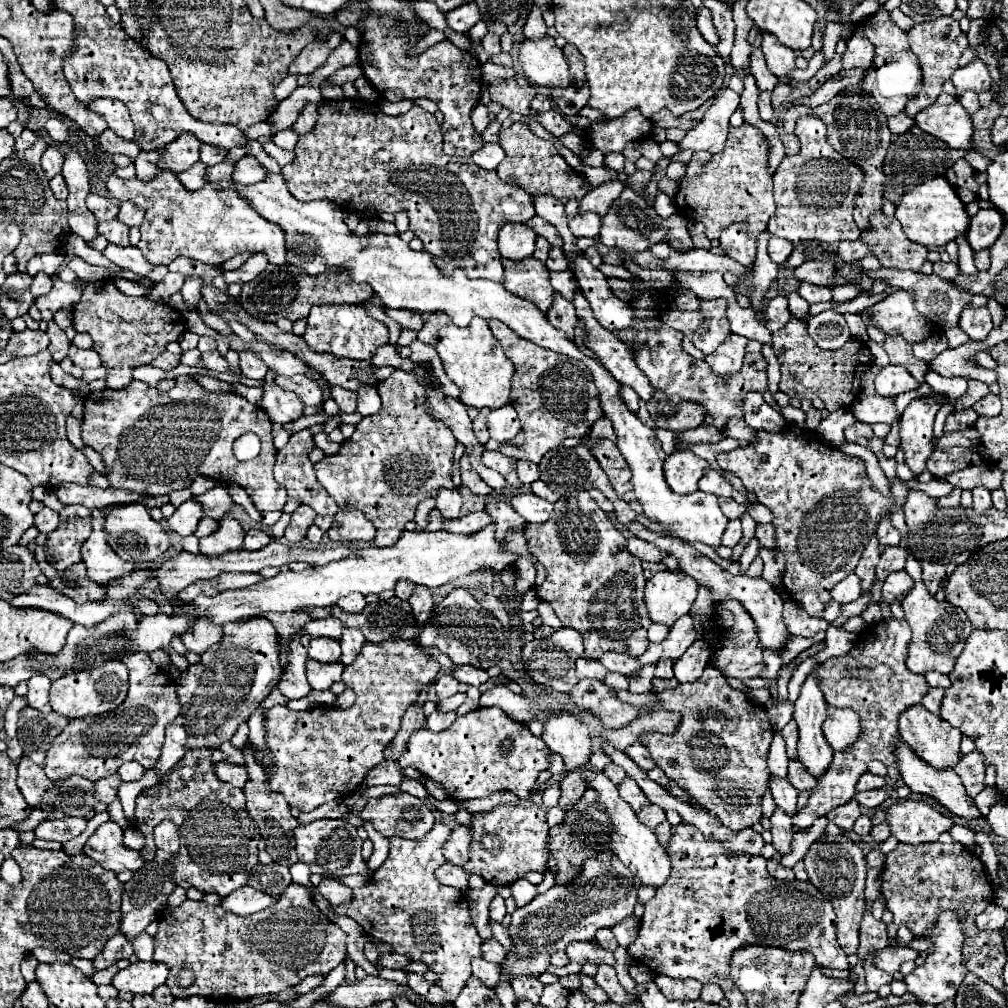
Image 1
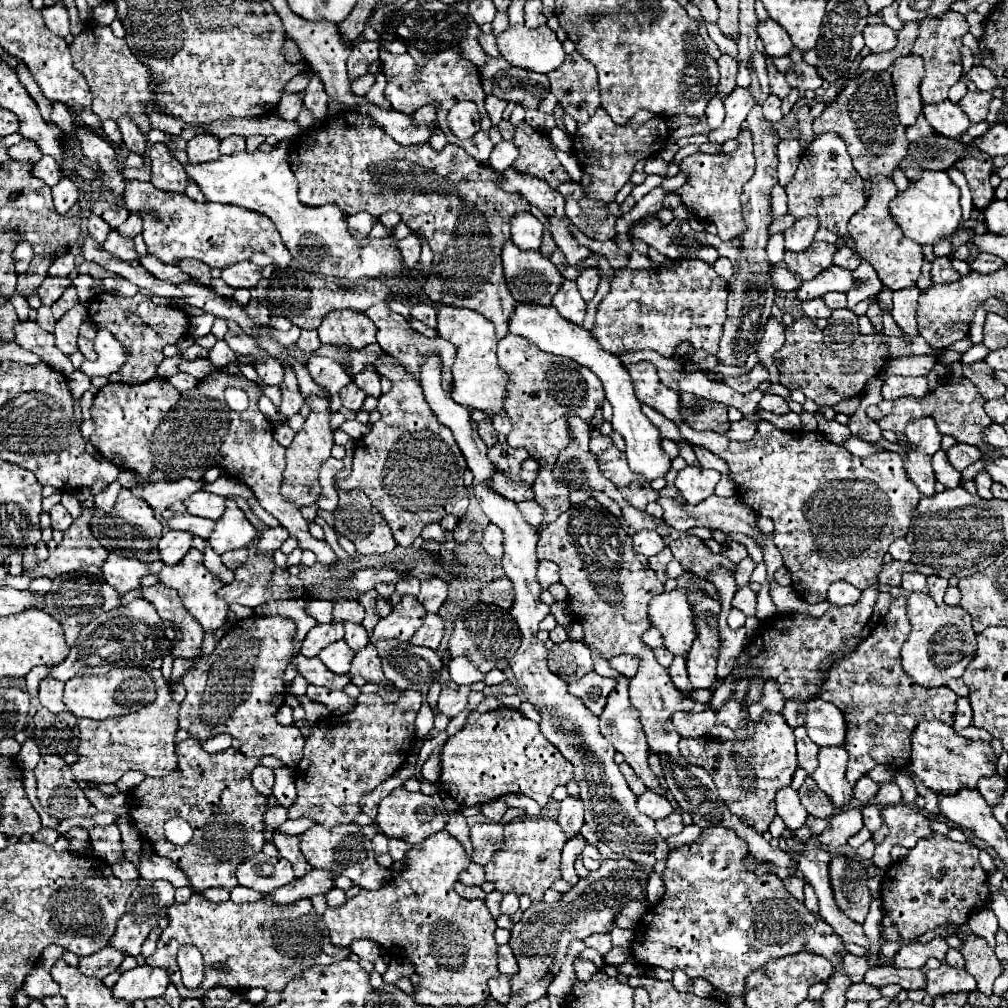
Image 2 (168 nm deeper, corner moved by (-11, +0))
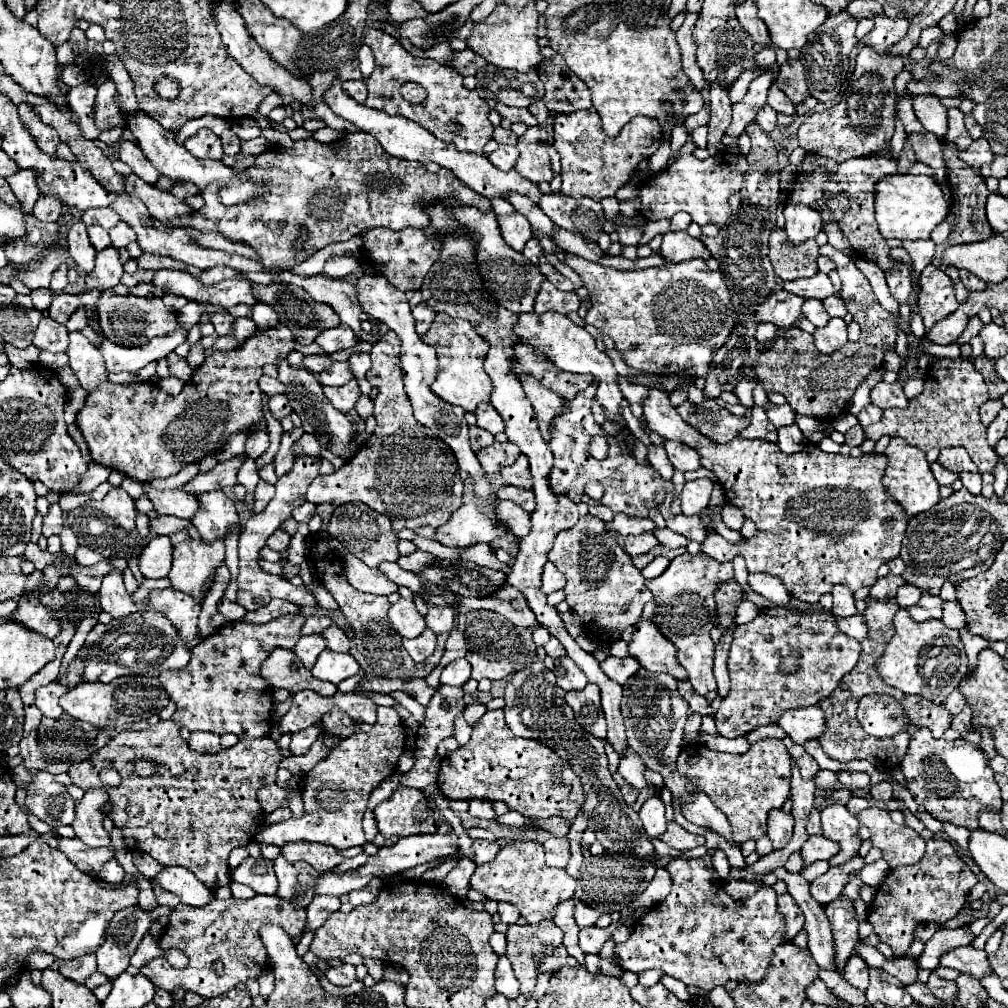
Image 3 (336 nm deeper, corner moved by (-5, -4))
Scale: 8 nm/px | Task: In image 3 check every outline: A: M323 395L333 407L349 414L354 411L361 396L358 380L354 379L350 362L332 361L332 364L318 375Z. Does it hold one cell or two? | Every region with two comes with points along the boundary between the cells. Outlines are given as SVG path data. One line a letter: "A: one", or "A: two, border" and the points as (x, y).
A: two, border (353, 379), (351, 378), (338, 386), (322, 386)

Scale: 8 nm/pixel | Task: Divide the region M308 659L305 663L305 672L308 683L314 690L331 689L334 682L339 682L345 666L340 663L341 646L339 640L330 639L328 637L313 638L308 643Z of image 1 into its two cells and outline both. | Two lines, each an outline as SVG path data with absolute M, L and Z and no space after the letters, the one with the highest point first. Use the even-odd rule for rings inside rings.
M328 637L313 638L308 643L308 658L323 664L340 662L341 646L339 640Z
M308 658L305 663L305 672L308 683L314 690L331 689L334 682L339 682L345 666L340 662L323 664Z

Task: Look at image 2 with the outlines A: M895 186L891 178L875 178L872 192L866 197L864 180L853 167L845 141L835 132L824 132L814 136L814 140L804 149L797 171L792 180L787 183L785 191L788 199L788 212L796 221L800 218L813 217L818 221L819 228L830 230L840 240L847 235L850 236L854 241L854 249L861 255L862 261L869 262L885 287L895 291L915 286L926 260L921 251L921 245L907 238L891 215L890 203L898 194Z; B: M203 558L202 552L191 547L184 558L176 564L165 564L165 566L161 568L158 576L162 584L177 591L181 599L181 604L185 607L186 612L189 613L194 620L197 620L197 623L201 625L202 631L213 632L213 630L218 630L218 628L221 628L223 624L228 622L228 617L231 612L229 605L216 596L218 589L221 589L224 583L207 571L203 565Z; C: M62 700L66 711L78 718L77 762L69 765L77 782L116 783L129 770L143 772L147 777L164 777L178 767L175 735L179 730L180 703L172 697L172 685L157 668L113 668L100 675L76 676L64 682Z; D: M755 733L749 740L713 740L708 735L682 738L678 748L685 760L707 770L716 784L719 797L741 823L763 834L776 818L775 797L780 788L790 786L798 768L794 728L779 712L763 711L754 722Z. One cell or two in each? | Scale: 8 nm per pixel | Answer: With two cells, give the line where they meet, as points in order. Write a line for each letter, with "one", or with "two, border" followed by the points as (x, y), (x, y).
A: two, border (867, 197), (862, 208), (848, 221), (848, 234)
B: one
C: two, border (146, 669), (155, 690), (153, 698), (147, 703), (124, 715), (104, 719), (78, 719)
D: one

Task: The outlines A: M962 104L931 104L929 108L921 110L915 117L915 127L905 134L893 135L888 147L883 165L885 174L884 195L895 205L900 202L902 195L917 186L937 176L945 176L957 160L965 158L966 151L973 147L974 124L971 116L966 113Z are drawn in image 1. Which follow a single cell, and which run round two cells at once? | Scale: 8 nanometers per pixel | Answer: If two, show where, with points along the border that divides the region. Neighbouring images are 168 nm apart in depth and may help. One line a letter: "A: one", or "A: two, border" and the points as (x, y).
A: two, border (915, 126), (917, 125), (928, 134), (940, 139), (949, 147), (965, 151)

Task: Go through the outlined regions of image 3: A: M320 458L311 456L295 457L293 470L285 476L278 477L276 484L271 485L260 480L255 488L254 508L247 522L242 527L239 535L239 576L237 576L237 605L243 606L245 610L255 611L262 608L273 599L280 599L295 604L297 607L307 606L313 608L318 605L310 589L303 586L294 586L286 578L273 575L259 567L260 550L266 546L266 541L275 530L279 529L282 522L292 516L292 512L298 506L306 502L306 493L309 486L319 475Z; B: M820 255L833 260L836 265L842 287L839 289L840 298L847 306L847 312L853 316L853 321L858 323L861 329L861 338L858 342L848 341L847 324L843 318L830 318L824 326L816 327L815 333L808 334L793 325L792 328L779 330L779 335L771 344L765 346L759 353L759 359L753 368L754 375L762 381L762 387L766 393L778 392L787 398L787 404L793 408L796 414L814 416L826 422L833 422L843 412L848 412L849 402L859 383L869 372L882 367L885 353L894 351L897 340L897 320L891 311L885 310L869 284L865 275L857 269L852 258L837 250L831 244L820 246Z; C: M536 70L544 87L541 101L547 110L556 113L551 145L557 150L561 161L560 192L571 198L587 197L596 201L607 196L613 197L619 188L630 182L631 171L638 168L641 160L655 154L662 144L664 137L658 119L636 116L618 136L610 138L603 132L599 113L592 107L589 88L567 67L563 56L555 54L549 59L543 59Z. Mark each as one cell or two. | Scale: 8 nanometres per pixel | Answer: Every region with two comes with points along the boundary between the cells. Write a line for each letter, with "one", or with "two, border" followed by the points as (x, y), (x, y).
A: two, border (274, 485), (274, 495), (267, 505), (260, 512), (252, 513)
B: two, border (813, 335), (814, 345), (823, 353), (829, 353), (848, 341)
C: two, border (591, 107), (570, 113), (556, 113)

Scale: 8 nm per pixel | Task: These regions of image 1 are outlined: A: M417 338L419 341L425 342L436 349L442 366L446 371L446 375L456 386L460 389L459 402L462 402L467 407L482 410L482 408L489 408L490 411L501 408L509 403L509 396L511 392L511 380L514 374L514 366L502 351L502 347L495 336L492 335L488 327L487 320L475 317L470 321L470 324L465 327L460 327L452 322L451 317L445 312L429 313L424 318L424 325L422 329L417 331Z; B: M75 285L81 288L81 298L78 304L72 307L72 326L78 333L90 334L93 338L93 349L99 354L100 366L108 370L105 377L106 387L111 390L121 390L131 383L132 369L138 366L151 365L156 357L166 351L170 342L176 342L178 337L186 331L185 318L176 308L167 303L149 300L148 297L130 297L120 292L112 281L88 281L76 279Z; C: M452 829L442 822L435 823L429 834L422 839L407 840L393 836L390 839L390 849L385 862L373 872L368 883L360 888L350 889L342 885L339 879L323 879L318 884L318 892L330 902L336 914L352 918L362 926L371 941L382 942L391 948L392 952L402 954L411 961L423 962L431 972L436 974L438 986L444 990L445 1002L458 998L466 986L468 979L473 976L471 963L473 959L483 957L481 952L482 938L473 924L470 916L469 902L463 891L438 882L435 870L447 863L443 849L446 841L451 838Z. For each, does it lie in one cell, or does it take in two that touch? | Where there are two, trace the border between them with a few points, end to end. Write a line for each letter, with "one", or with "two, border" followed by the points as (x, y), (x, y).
A: one
B: one
C: two, border (351, 889), (350, 899), (333, 907)

